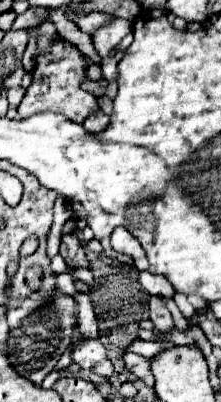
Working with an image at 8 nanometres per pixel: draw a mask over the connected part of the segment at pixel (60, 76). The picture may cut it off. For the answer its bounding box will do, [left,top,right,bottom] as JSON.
[17,22,99,124]

